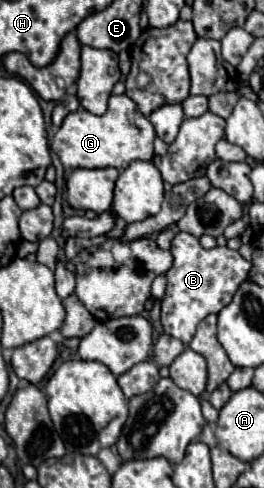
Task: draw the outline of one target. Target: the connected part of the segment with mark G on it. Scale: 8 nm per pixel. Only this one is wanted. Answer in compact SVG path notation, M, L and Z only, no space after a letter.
M110 95L108 111L100 117L86 109L70 113L52 139L52 151L60 157L62 165L70 169L126 169L136 159L150 161L154 157L154 137L156 131L150 119L140 113L128 95Z

